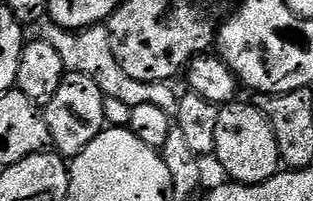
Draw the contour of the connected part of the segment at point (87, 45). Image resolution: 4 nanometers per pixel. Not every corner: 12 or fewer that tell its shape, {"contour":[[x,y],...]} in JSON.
{"contour":[[47,22],[40,37],[67,72],[84,73],[107,99],[160,105],[177,116],[170,83],[128,77],[109,26],[69,31]]}

